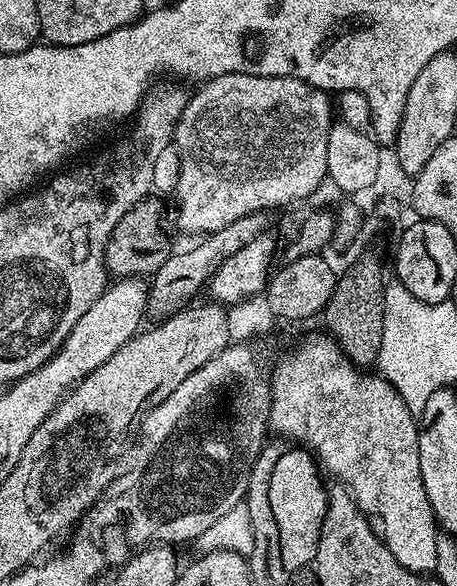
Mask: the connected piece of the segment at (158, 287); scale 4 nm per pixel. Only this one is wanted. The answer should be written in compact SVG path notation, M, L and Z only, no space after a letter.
M263 212L260 214L249 214L240 216L240 220L232 220L228 228L220 228L215 234L205 235L201 239L199 246L194 246L191 250L182 250L179 254L171 253L160 264L160 268L152 276L149 283L149 313L155 314L155 319L161 320L177 314L191 301L193 294L203 293L204 287L209 283L210 278L228 260L228 256L233 256L235 252L240 252L240 248L245 248L247 244L252 244L256 236L267 233L271 215Z

